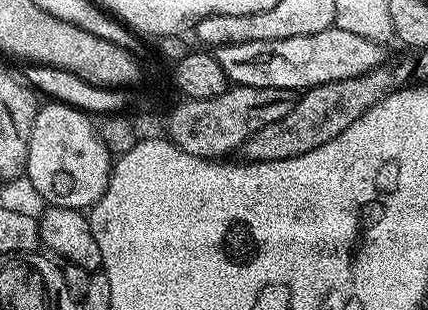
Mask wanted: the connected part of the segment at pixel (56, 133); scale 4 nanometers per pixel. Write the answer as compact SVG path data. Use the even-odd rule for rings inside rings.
M56 101L44 102L36 113L29 137L29 157L25 179L26 182L31 182L32 189L44 199L44 204L53 207L90 209L105 193L111 180L113 156L100 139L96 124L91 124L91 121L93 121L92 116L86 111Z

